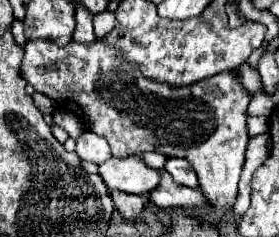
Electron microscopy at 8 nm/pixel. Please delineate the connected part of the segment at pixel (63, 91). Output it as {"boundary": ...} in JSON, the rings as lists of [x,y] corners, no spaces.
{"boundary":[[[27,41],[21,63],[21,77],[31,83],[35,91],[51,97],[55,103],[61,105],[63,99],[65,109],[77,113],[87,129],[109,141],[115,157],[127,157],[141,151],[159,151],[165,157],[187,159],[199,177],[203,195],[219,209],[231,209],[245,161],[245,149],[249,143],[247,107],[251,95],[245,91],[239,71],[225,71],[213,77],[213,81],[201,81],[185,89],[169,89],[169,85],[141,77],[137,69],[121,63],[119,59],[121,57],[117,57],[117,49],[105,49],[101,41],[91,47],[71,41],[61,49],[57,49],[57,45],[49,45],[49,41]]]}

